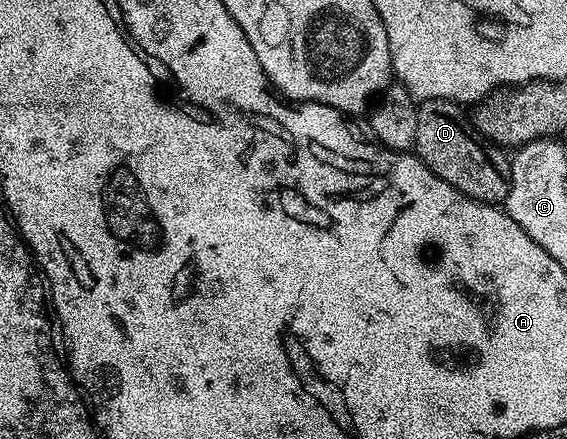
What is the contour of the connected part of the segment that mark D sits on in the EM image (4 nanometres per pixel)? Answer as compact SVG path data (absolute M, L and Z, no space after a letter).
M426 99L417 108L417 120L419 126L415 132L415 154L447 185L459 189L468 199L474 199L480 203L492 203L494 205L504 204L509 188L509 165L510 156L506 154L497 144L486 141L483 133L479 133L474 127L472 118L465 115L460 106L452 99Z

